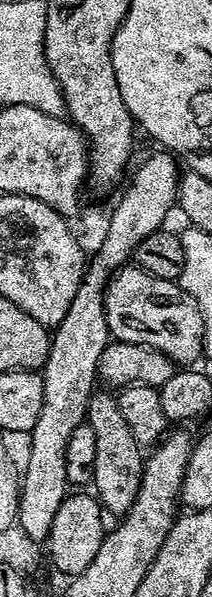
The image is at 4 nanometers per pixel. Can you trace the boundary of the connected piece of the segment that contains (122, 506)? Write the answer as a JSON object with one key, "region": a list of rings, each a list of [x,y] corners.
{"region":[[[98,389],[91,395],[86,410],[86,422],[96,435],[93,490],[96,492],[98,502],[109,514],[111,511],[115,517],[121,517],[126,514],[132,501],[136,501],[136,493],[140,489],[144,462],[143,448],[138,446],[136,437],[132,437],[132,429],[128,429],[128,421],[124,421],[124,413],[120,413],[118,400],[109,390]]]}

